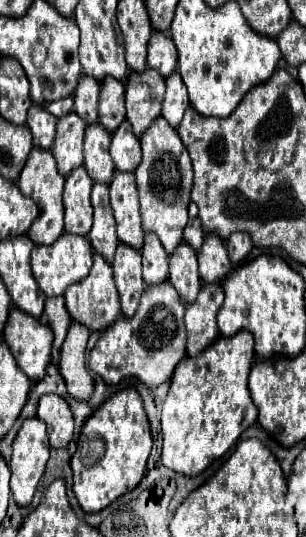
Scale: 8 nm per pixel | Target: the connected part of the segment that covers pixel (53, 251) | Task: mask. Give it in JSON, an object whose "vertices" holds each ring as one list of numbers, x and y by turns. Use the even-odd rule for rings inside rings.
{"vertices":[[62,233,52,245,34,245,30,253,30,265,38,287,46,293,46,297,64,295,66,287,84,279,92,269,92,247,86,237]]}

